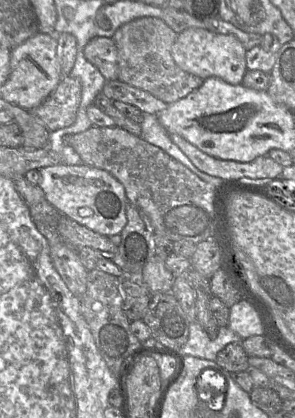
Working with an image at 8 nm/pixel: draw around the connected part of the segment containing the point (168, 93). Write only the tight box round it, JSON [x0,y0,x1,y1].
[112,17,204,104]

